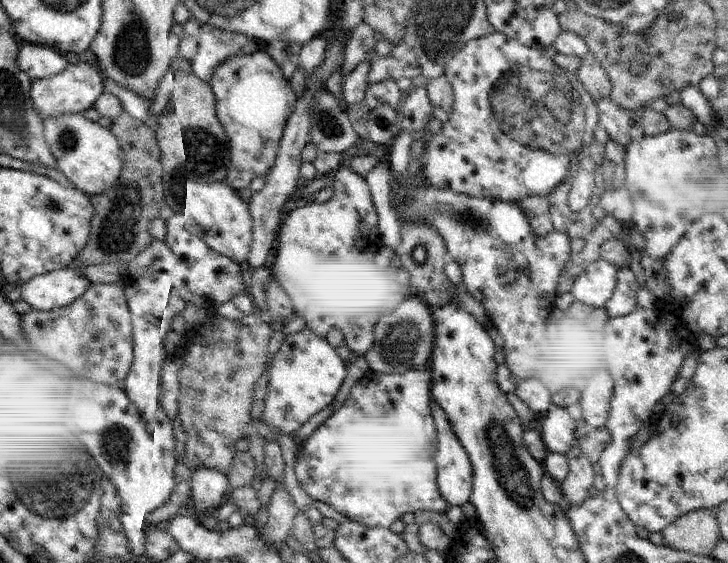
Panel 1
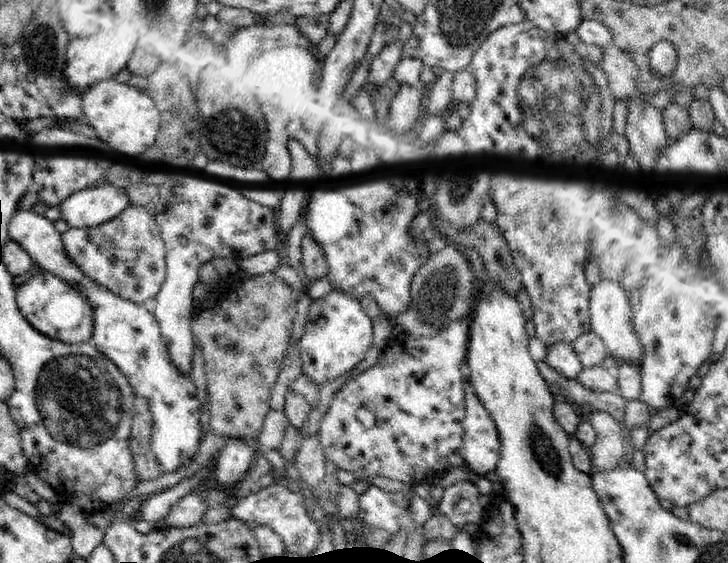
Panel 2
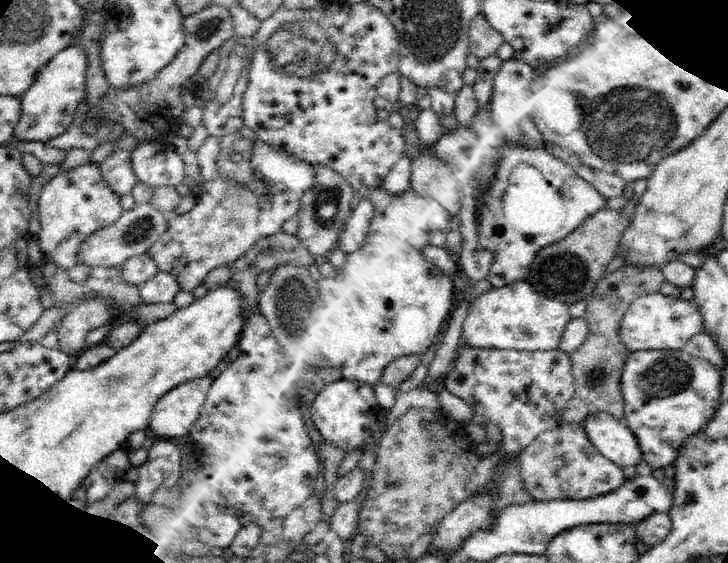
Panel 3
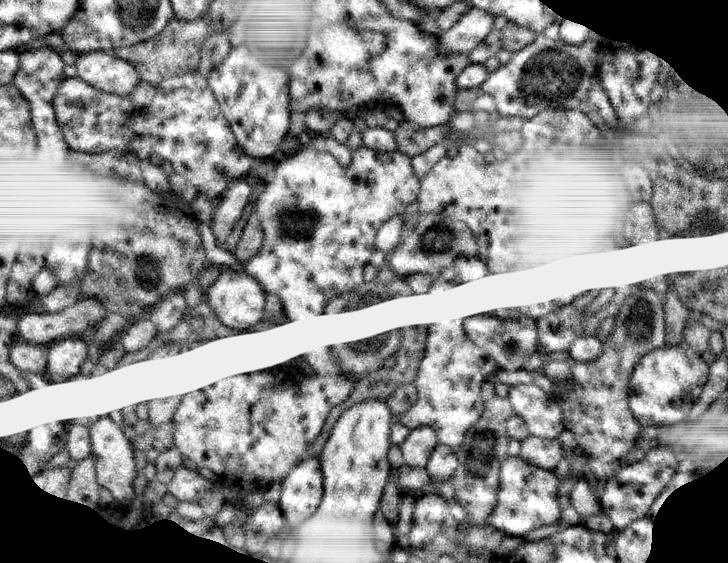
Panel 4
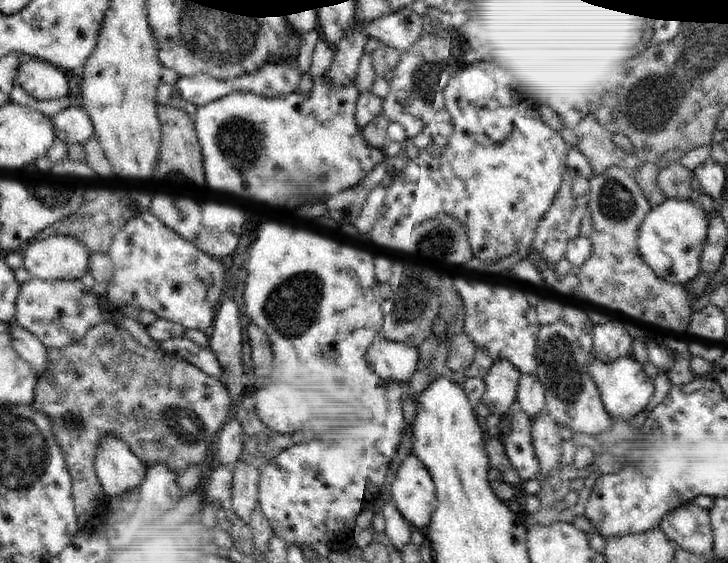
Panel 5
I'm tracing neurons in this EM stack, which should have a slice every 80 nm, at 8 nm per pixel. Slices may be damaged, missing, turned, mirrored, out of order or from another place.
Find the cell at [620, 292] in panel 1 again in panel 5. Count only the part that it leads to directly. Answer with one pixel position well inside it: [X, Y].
[610, 342]

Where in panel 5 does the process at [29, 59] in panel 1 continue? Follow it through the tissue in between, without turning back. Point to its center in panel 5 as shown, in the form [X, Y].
[44, 82]

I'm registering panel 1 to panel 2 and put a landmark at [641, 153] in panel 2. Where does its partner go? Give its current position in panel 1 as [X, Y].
[623, 149]

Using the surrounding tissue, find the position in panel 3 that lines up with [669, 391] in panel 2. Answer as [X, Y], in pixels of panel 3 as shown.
[53, 255]

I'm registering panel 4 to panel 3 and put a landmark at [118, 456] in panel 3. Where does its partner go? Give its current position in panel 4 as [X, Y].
[285, 562]

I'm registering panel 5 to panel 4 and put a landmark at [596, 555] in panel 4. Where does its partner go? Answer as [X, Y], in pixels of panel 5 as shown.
[706, 395]

